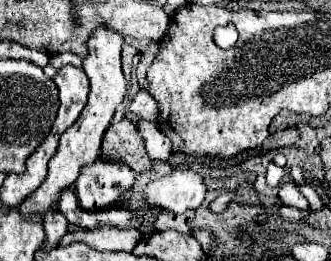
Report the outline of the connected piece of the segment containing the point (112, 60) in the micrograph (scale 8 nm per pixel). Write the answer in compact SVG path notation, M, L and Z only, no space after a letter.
M102 26L102 30L98 30L98 34L94 34L94 38L90 38L90 46L88 46L88 58L82 62L82 68L90 80L90 96L88 96L88 104L82 110L82 116L78 118L78 122L74 122L74 126L70 126L70 130L66 130L66 134L62 134L60 138L60 146L56 156L50 160L50 168L48 168L48 176L42 182L42 186L30 194L20 210L24 216L32 216L32 214L40 214L46 216L46 212L52 208L52 204L58 200L60 192L74 186L80 168L84 164L90 164L94 158L100 156L100 146L102 146L102 138L104 132L108 130L114 110L116 106L122 102L124 92L126 92L126 80L122 74L122 66L120 66L120 46L122 46L122 36L114 34L112 30L106 30Z

